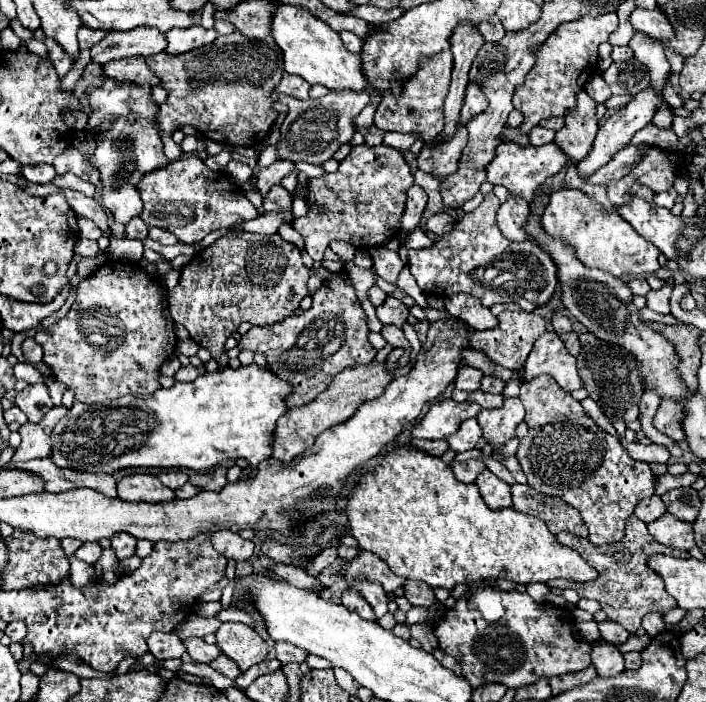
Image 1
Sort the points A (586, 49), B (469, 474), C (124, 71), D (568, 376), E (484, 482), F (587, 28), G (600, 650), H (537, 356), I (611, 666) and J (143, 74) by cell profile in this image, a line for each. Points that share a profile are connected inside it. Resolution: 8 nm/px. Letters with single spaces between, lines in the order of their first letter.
A F
B
C J
D H
E
G I

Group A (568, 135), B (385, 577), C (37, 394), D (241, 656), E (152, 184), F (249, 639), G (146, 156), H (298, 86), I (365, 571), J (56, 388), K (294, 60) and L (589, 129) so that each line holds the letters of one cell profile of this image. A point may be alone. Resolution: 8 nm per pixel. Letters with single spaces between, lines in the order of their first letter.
A L
B I
C
D F
E
G
H
J
K

